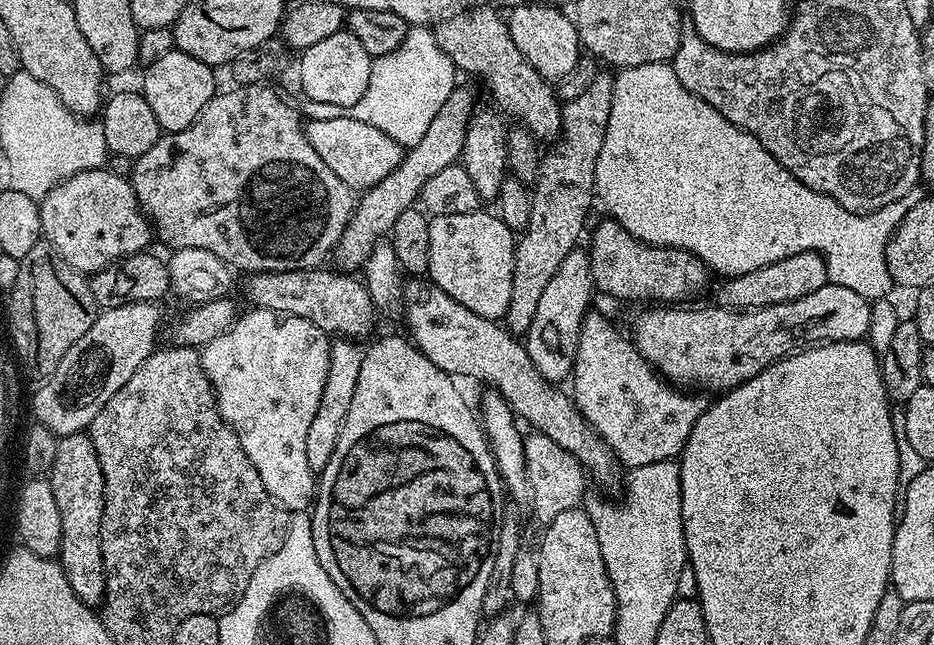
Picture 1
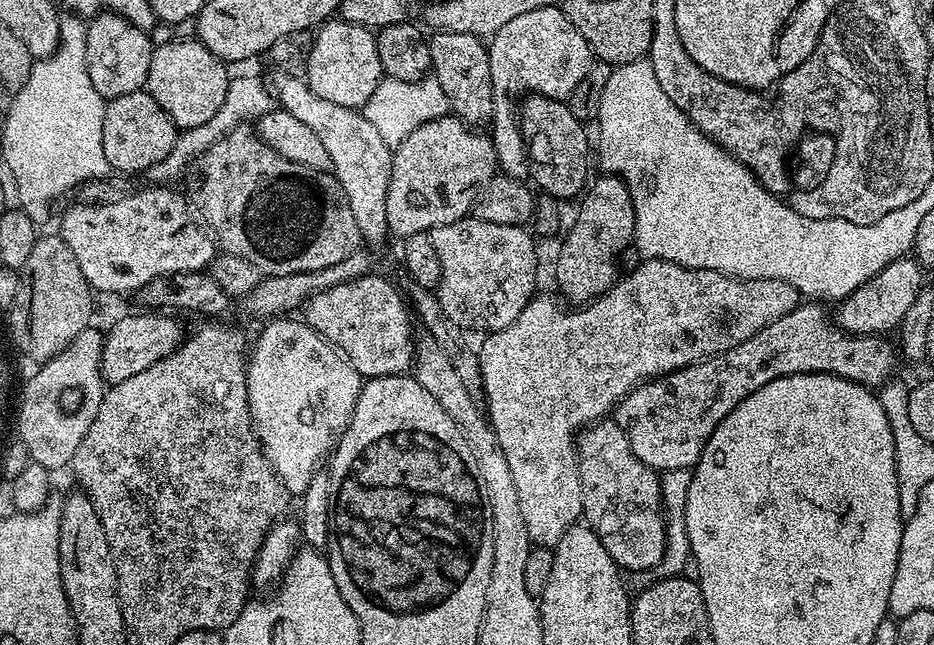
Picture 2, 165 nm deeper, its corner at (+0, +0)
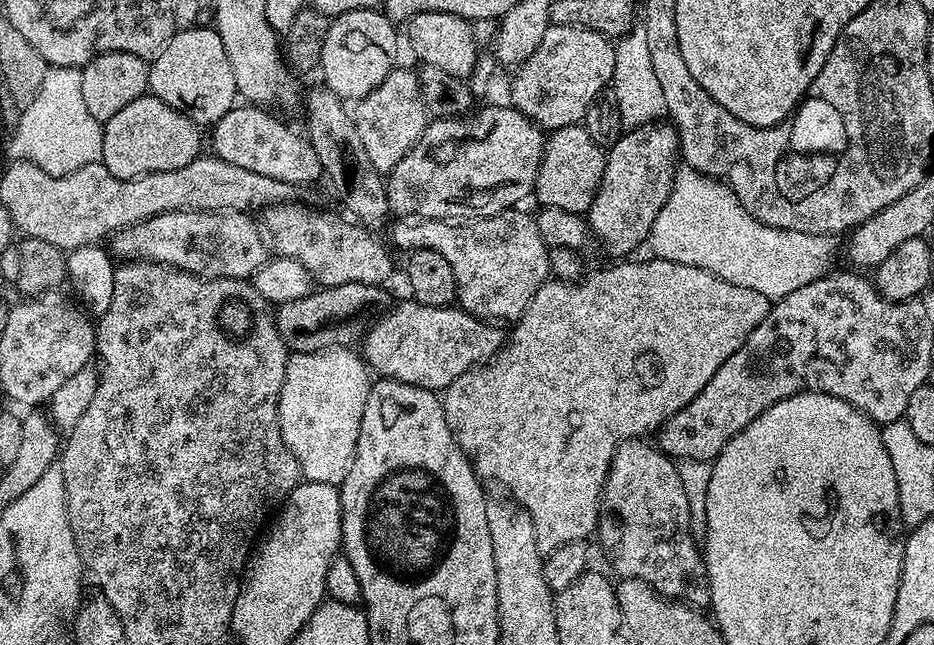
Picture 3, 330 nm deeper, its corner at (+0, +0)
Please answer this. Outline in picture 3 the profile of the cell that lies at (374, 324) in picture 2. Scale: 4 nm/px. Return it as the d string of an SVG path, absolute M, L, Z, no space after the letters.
M411 298L395 304L362 337L363 359L377 377L439 393L448 388L454 378L488 363L506 343L505 333L500 333L495 323L479 320L459 306L426 306Z

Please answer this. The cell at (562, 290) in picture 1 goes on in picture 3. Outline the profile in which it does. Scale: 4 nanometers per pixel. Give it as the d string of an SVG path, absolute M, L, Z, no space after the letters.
M668 122L633 127L607 149L602 182L594 202L588 207L586 223L591 235L608 247L610 255L616 256L612 258L631 257L631 252L651 237L654 218L658 218L658 210L662 210L666 198L670 198L678 171L679 151L680 137Z

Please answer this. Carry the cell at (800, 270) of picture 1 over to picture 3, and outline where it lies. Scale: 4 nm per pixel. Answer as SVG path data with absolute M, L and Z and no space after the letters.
M647 258L648 260L636 260L631 262L616 262L613 268L604 268L601 272L589 271L583 278L573 282L570 280L558 280L549 278L543 286L534 294L534 298L530 298L530 302L526 306L526 310L521 314L520 319L515 321L516 328L507 337L506 343L495 356L486 364L481 364L475 368L471 368L466 374L462 374L458 378L454 378L454 382L450 382L450 386L443 389L442 403L444 405L444 413L446 414L446 422L450 426L450 430L456 433L456 444L468 455L468 459L472 461L472 468L481 481L497 480L502 487L508 488L508 492L513 501L525 508L530 514L532 525L534 526L534 534L538 542L538 550L541 554L553 552L558 546L562 546L566 542L574 542L575 540L584 540L591 537L596 530L596 523L600 521L600 495L604 489L604 483L608 477L608 471L612 465L612 459L616 453L616 447L620 445L621 440L634 440L637 438L648 438L659 433L660 427L674 414L678 414L678 410L682 410L682 406L690 403L694 397L702 390L702 386L706 386L706 382L710 382L710 378L714 378L714 374L718 374L718 366L722 366L726 362L726 358L730 358L730 354L734 354L734 350L738 350L748 340L753 330L758 326L758 322L762 322L762 318L766 318L770 302L766 298L766 294L758 294L758 290L746 290L742 286L734 286L734 282L725 282L722 278L718 278L712 272L702 270L698 266L686 266L682 262L670 262L659 258Z

